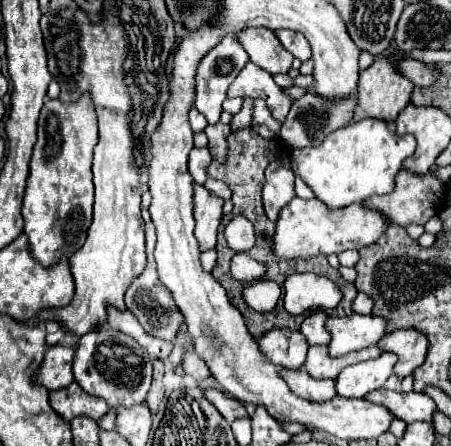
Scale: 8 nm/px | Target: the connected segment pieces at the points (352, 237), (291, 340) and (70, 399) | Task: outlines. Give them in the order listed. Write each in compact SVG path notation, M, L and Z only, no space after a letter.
M295 197L293 201L289 201L281 211L279 211L279 217L277 217L277 223L275 223L275 233L273 233L273 253L275 257L279 259L311 259L311 257L317 257L317 253L321 255L339 255L347 249L361 249L365 245L371 245L375 243L383 233L387 231L387 227L383 225L383 217L379 217L379 213L371 213L371 209L363 209L361 203L355 203L355 205L349 205L347 209L337 209L335 213L327 213L327 209L323 209L323 205L319 205L319 201L315 199L299 199Z
M271 329L263 335L259 347L263 349L263 353L267 353L267 357L271 357L271 361L275 361L277 367L299 369L303 367L303 361L307 357L309 343L301 331Z
M75 383L71 387L67 387L67 389L51 391L49 393L49 403L65 421L71 421L71 419L75 419L79 415L85 415L85 417L91 417L91 419L99 421L109 411L105 401L89 397Z

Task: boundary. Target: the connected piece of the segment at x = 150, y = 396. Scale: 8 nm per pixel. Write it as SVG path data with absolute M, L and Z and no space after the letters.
M153 361L153 385L147 393L147 401L145 405L151 409L151 413L157 413L157 407L163 399L163 363L161 361Z

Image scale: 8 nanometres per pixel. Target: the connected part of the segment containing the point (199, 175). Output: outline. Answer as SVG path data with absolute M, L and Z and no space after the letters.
M193 149L189 157L189 173L195 179L195 183L203 185L207 179L207 167L211 163L211 153L209 149Z

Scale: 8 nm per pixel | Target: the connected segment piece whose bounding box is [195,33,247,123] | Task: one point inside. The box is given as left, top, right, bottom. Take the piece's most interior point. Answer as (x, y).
(216, 72)

